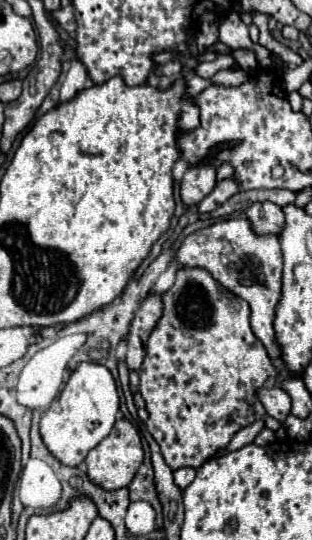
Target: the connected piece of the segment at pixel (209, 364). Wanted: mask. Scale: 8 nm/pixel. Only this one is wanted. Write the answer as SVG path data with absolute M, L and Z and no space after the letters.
M180 268L174 286L162 294L162 304L162 318L146 342L146 358L138 374L140 394L150 414L146 428L158 442L162 456L172 470L184 466L200 468L224 450L240 428L262 420L266 412L280 422L286 420L290 414L290 396L276 386L276 366L250 328L250 306L246 300L228 292L204 268Z

